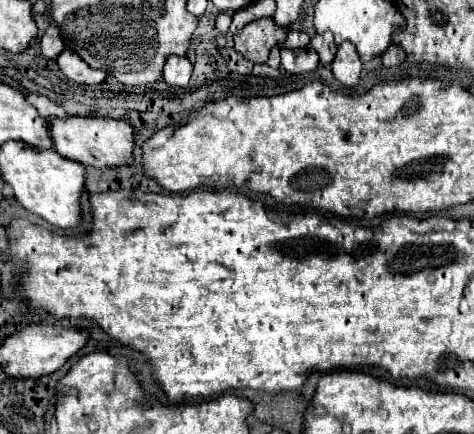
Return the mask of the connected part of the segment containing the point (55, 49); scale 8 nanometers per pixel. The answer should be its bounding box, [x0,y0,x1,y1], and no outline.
[39,24,65,58]

